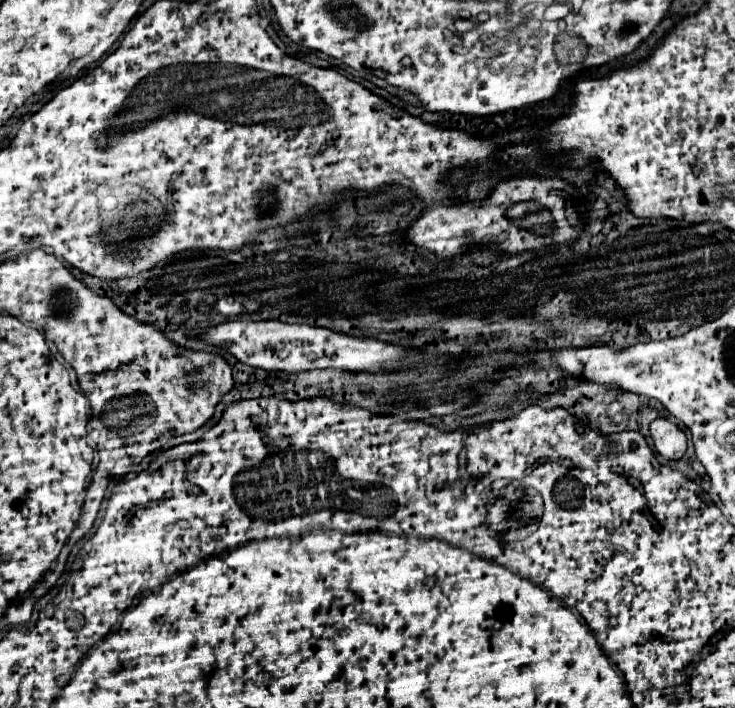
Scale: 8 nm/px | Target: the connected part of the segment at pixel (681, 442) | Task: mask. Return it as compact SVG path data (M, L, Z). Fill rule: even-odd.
M657 418L657 420L651 422L651 436L653 436L657 452L663 458L679 460L687 450L685 432L677 424L673 424L665 418Z

